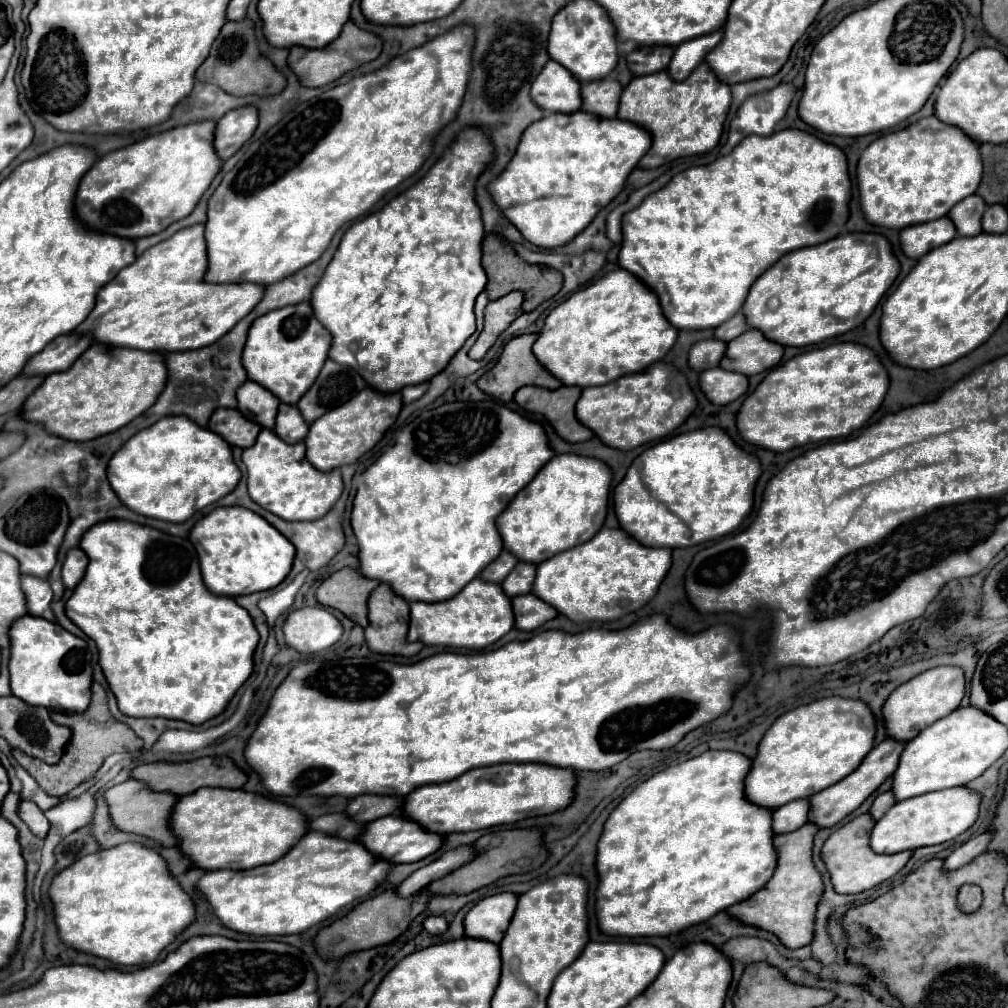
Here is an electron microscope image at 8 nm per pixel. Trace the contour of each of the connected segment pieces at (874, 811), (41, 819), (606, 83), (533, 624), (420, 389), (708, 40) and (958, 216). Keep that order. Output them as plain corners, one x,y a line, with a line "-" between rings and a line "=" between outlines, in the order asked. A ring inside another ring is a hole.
883,792
883,794
879,794
879,796
873,800
871,808
869,808
871,818
873,818
873,820
879,820
879,818
881,818
893,804
895,804
895,800
893,800
893,794
891,794
891,792
=
21,800
19,802
19,818
29,826
29,830
39,836
45,838
47,830
49,830
49,820
45,818
43,810
39,810
39,806
35,806
35,802
31,800
=
611,78
587,82
583,84
583,90
581,90
581,96
583,96
581,110
603,118
615,118
621,92
623,92
623,86
=
535,594
515,596
513,610
515,610
515,628
525,632
533,632
541,624
557,616
557,610
551,608
547,602
539,600
=
423,382
423,384
417,384
417,386
407,386
401,390
401,396
403,396
403,404
409,404
413,400
419,400
429,388
429,382
=
723,30
713,32
711,36
701,36
699,40
689,40
687,44
679,44
669,64
669,74
673,80
685,80
705,60
707,52
719,44
719,38
723,38
=
967,196
951,212
947,212
947,218
953,222
957,236
977,236
981,232
981,216
985,212
987,204
977,196

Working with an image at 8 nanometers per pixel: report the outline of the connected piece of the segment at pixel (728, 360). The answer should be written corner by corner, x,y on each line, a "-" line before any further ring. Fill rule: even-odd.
749,328
741,336
727,342
719,368
727,372
753,376
777,366
781,356
783,356
783,346
767,340
765,336
759,334
759,330

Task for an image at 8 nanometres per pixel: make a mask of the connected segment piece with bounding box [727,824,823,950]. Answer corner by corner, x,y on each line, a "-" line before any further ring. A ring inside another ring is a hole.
805,824
803,828
775,836
773,846
777,850
777,866
773,872
773,878
751,898
731,906
727,914
745,926
755,926
761,930
767,930
779,938
779,942
785,948
801,948
807,946
813,938
813,920
815,920
815,908
819,902
819,896
823,892
823,880
821,874
813,866
811,848
813,848
813,836
817,834
815,824

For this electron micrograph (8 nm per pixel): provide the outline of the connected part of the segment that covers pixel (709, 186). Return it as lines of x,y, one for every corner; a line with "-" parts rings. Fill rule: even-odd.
781,130
781,132
771,134
767,138
763,138
763,136
747,136
733,148
731,154
727,154
723,158
717,158
713,164
689,168
685,172
675,174
667,186
663,186
661,190
649,194
635,210
631,210
631,212
627,212
623,216
623,224
621,224
623,246
621,246
621,252
619,252
619,266
623,270
629,270
651,292
657,292
663,316
675,328
679,328
679,330
717,328
719,324
723,324
725,320
729,320
733,314
737,314
741,310
751,284
771,264
775,264
781,256
785,256
787,252
799,250
799,248
807,248
807,246
813,246
813,244
823,244
823,242
833,240
835,236
839,236
843,232
845,222
849,218
849,208
847,208
849,194
851,194
851,182
849,182
849,174
847,174
847,158
837,146
831,146
831,144
815,138
813,134
801,132
801,130

